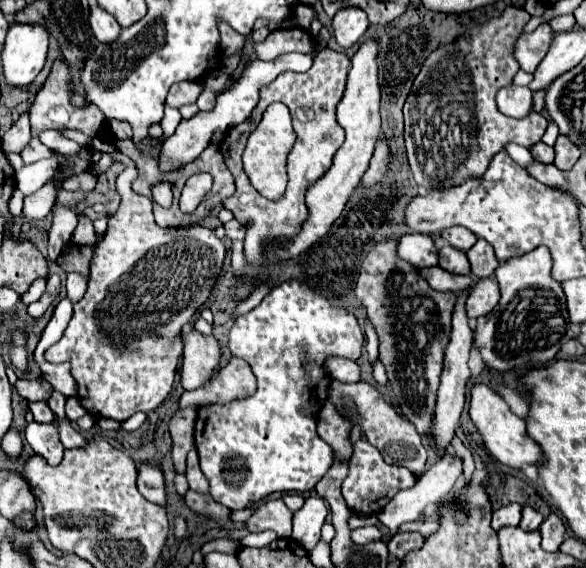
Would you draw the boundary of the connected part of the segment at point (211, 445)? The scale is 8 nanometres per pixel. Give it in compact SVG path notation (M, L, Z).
M286 281L276 285L258 307L238 317L228 337L230 353L252 367L258 379L258 389L246 399L236 399L224 405L204 405L198 409L194 441L200 457L200 469L210 483L210 495L216 503L226 505L228 509L246 509L276 491L312 491L334 463L332 447L316 433L316 417L328 399L328 387L332 383L324 363L330 357L344 357L352 361L360 359L364 333L354 313L344 307L330 305L326 297L314 293L306 283Z

